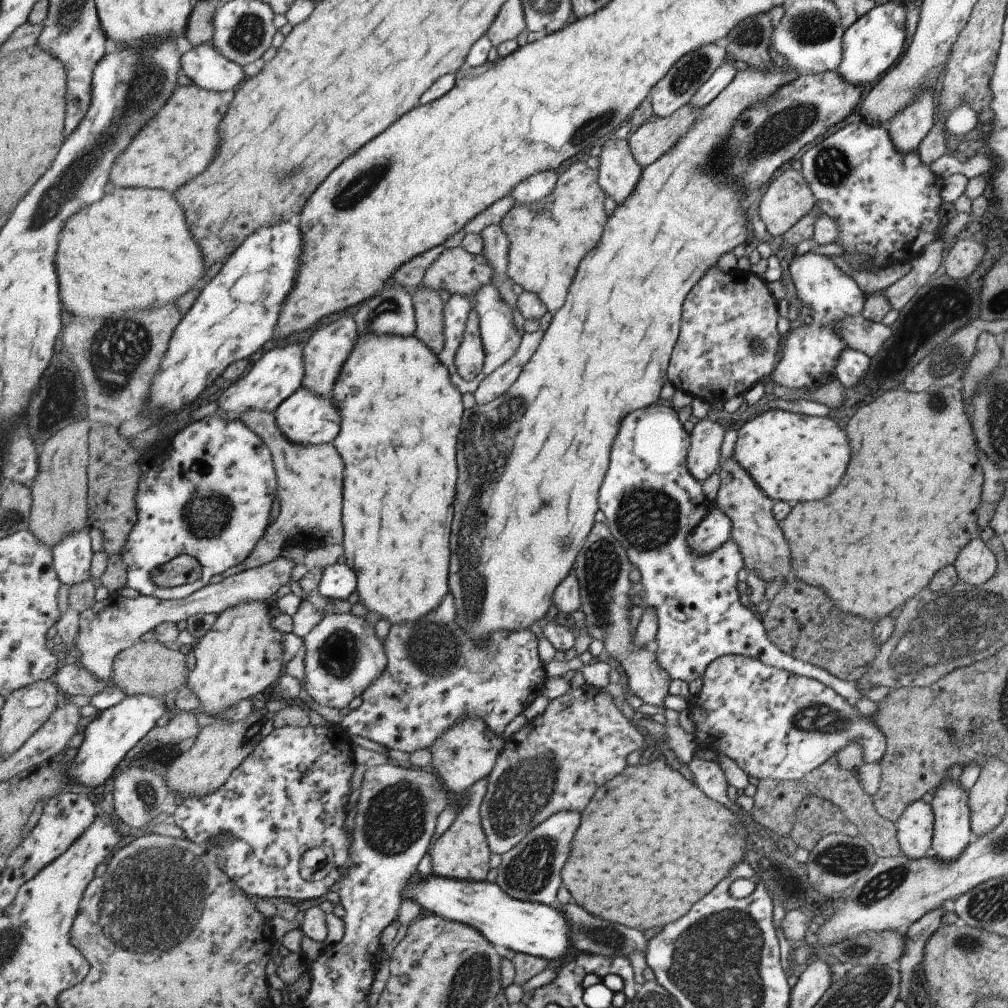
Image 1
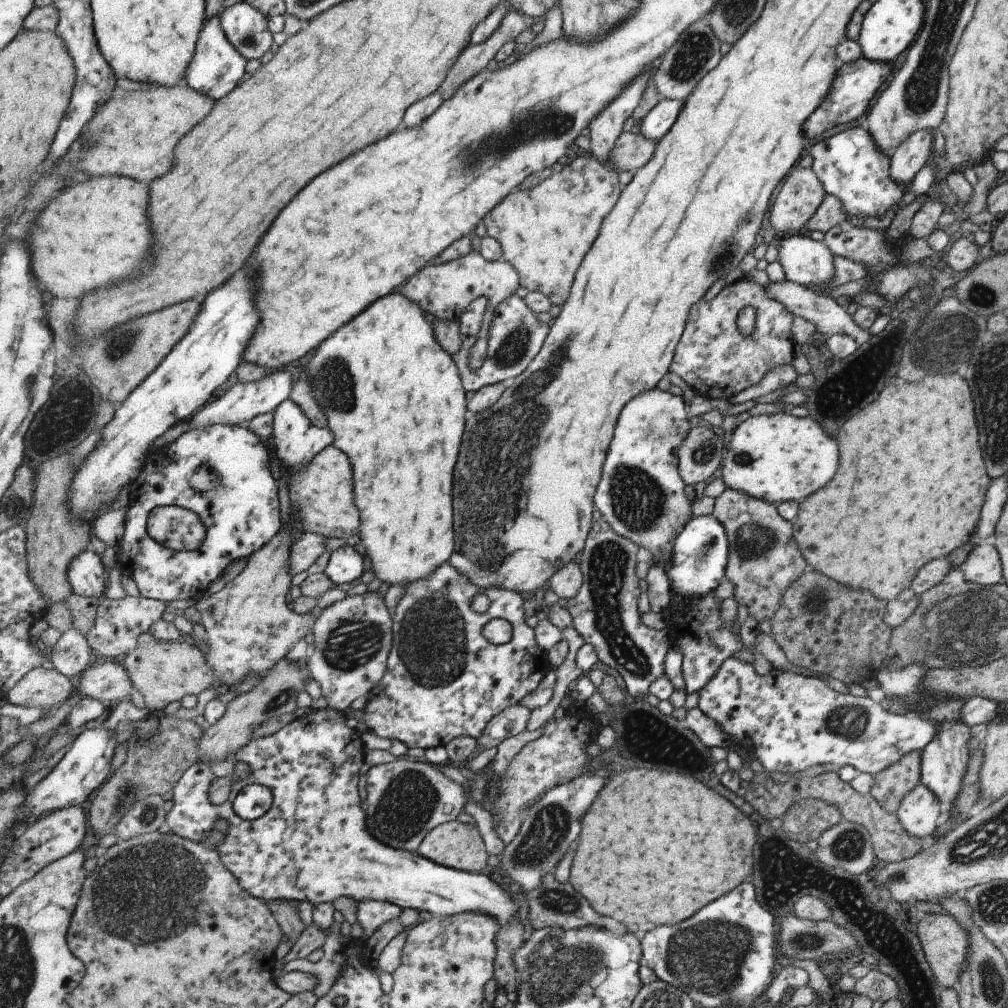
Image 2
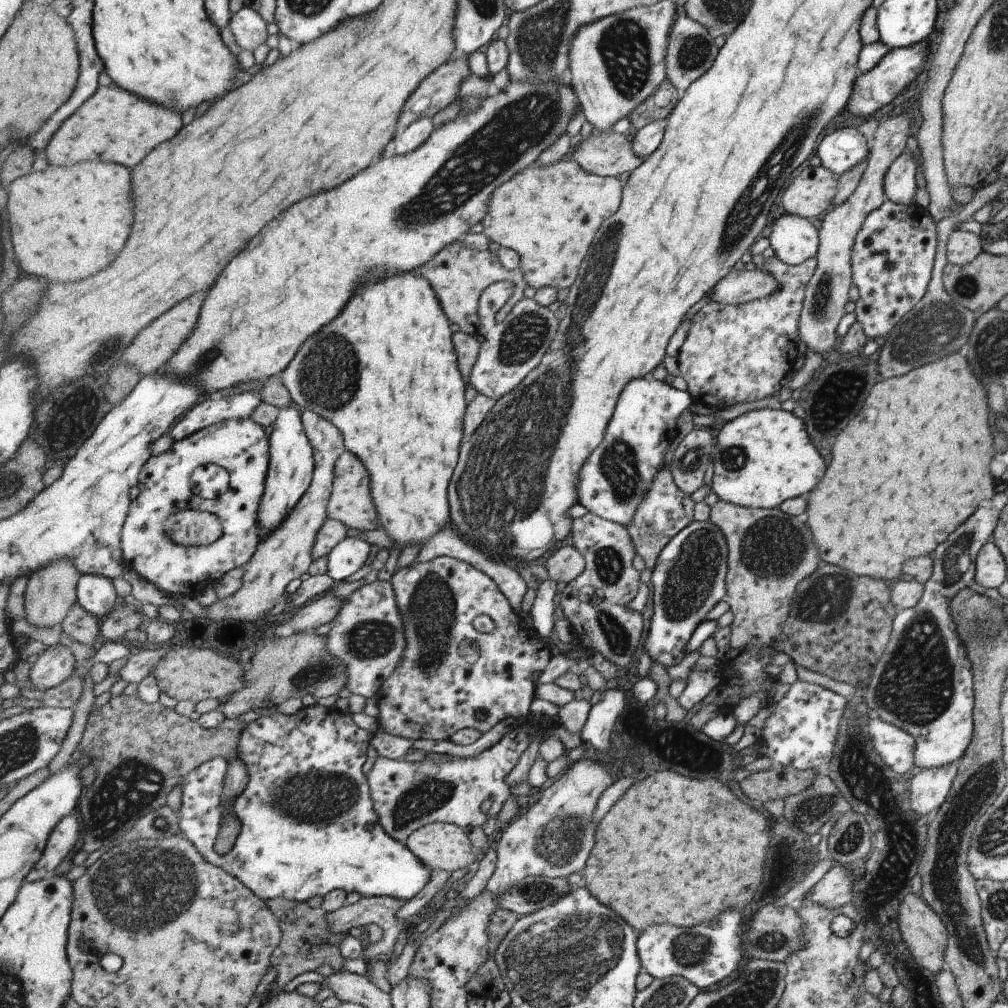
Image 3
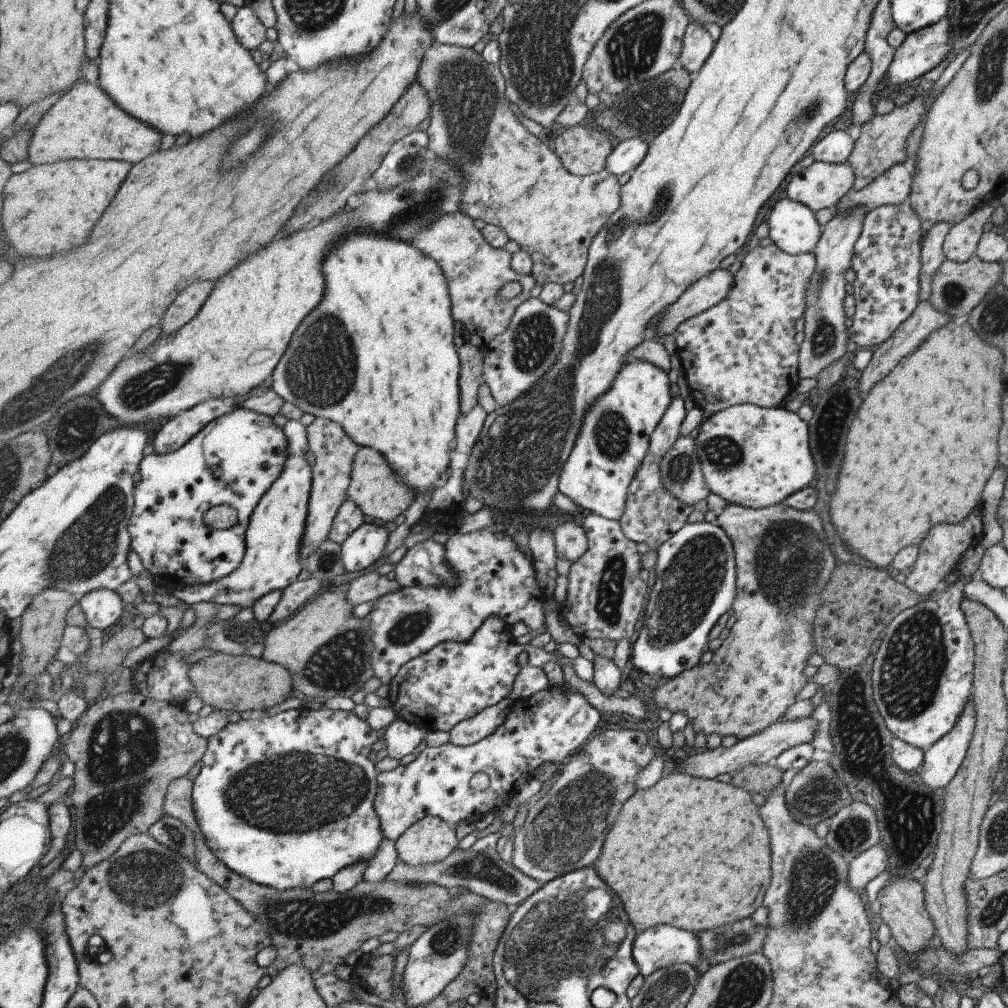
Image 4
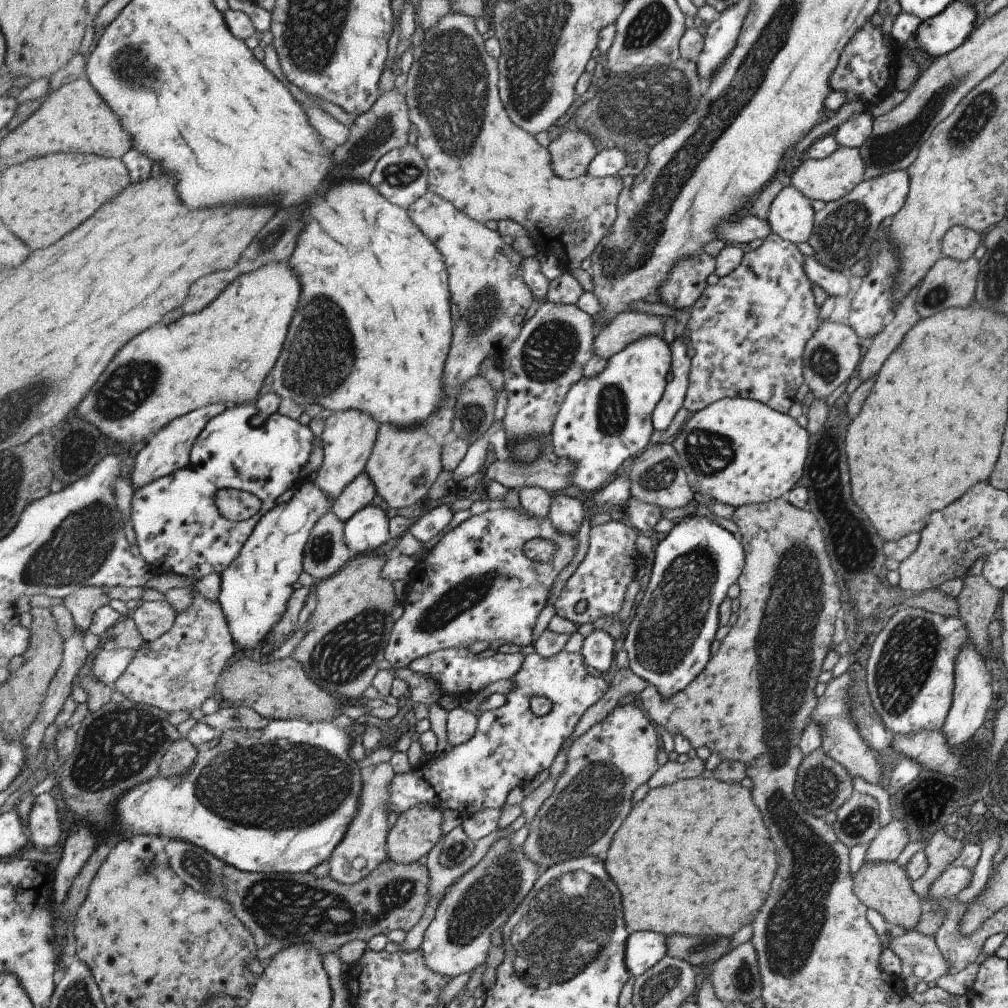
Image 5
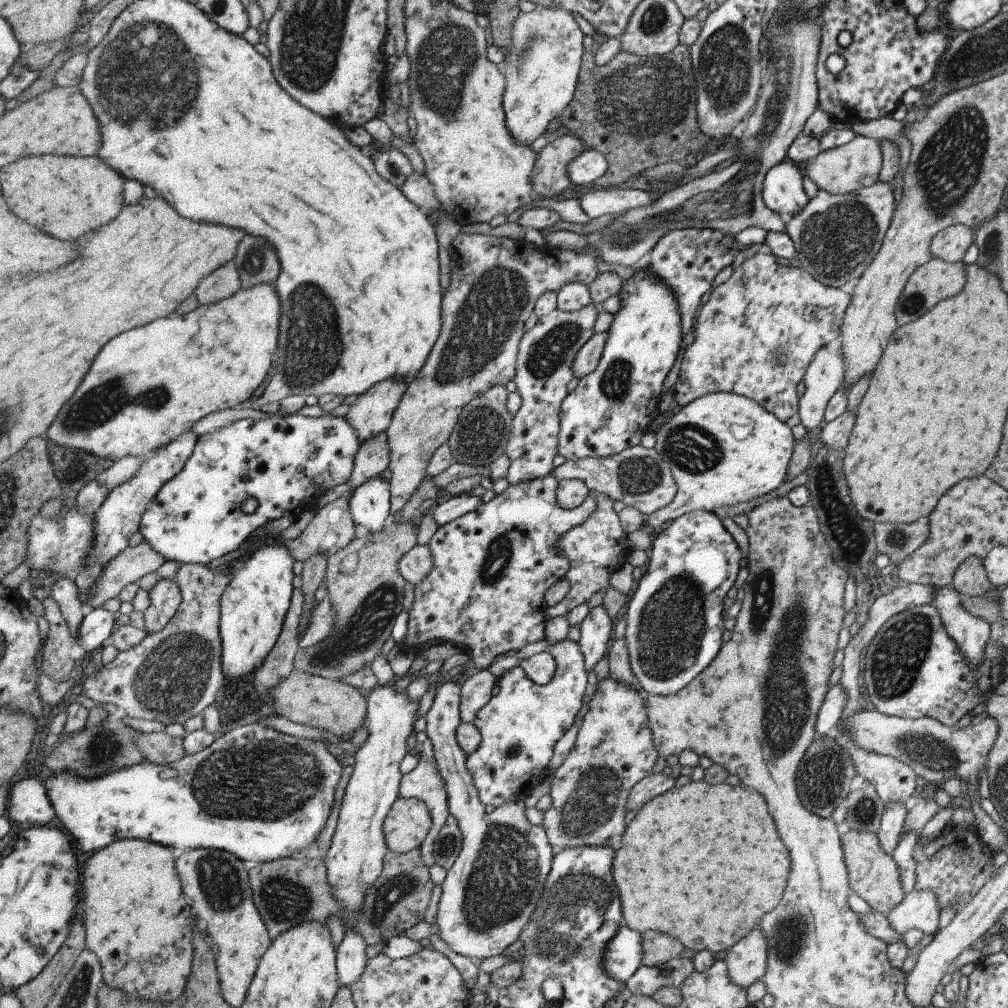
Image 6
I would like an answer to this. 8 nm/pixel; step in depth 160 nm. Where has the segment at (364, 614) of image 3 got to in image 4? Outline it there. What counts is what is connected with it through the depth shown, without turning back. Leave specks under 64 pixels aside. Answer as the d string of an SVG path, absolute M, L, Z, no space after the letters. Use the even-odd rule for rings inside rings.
M505 527L509 535L503 530L483 528L470 533L454 533L450 536L445 543L445 561L453 571L458 573L458 585L452 587L443 583L437 586L399 587L375 601L375 608L365 619L370 622L374 632L375 677L379 677L382 683L391 683L398 676L399 670L410 660L429 653L431 649L445 641L465 642L473 638L474 634L482 628L483 623L491 617L499 617L509 627L517 622L524 622L531 631L538 630L539 633L546 631L543 610L545 610L545 601L549 598L549 594L538 579L533 554L531 553L532 558L529 558L511 537L512 528Z

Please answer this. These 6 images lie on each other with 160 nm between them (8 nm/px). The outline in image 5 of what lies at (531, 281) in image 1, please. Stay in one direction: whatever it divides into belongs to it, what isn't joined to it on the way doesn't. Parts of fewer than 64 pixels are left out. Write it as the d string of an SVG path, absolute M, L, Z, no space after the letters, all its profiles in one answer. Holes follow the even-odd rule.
M461 13L444 14L438 25L422 37L420 45L413 47L413 63L404 90L410 108L409 118L418 129L415 145L429 169L429 192L455 203L460 211L480 223L514 220L524 224L537 250L556 255L563 270L589 261L617 220L617 200L623 192L621 179L589 174L564 179L554 171L548 147L541 146L535 135L523 131L507 116L498 85L499 61L487 52L486 40L472 17Z

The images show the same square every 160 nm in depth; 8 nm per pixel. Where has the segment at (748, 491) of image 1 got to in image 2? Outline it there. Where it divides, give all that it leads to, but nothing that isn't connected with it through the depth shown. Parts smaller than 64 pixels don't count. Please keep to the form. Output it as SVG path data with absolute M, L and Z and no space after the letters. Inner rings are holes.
M725 488L723 492L717 498L714 499L714 508L712 513L713 518L717 518L719 522L723 524L723 527L726 528L727 542L731 542L731 566L727 566L727 581L733 586L733 599L737 605L743 605L747 609L748 616L753 616L757 623L763 622L763 620L770 620L774 616L774 613L779 609L779 604L781 603L782 595L785 593L785 590L788 588L789 584L793 583L799 574L803 572L805 568L805 560L799 552L799 548L795 548L793 544L793 538L791 538L791 524L788 521L783 520L779 514L776 512L776 504L769 504L765 500L758 500L757 498L751 498L749 494L743 494L739 490L733 490L733 488Z

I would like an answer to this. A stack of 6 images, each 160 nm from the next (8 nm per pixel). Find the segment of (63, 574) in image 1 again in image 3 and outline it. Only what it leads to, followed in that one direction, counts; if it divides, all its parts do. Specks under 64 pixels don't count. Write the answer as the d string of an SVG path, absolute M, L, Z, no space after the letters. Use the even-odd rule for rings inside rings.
M83 574L78 583L78 604L89 614L103 620L120 604L120 600L109 578L99 574Z

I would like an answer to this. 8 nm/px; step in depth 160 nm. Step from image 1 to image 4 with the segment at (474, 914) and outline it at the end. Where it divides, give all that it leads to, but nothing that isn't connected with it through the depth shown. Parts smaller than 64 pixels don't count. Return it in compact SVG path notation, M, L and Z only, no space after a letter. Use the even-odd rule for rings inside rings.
M300 707L281 711L267 718L263 715L252 720L247 716L243 716L235 723L229 723L219 734L208 740L207 750L202 758L202 769L194 778L192 807L198 827L203 833L204 839L208 842L208 847L230 869L250 878L252 881L279 890L311 887L322 878L333 880L340 870L350 864L359 861L367 861L369 864L375 856L382 838L385 837L376 811L379 770L373 764L373 753L371 752L371 748L377 740L381 740L381 732L371 728L367 720L361 720L352 711L332 709L318 711Z

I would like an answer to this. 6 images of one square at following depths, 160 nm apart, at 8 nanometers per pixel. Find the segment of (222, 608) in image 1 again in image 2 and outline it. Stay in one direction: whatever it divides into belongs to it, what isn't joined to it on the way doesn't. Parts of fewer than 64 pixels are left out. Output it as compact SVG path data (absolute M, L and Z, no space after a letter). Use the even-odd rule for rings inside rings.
M304 533L293 544L290 566L294 575L309 571L312 565L327 551L327 536L323 534ZM141 594L136 597L125 596L123 599L101 598L98 605L96 622L89 630L88 642L95 654L121 660L139 646L139 636L150 632L150 628L159 620L161 614L169 611L165 602L159 599L148 599Z

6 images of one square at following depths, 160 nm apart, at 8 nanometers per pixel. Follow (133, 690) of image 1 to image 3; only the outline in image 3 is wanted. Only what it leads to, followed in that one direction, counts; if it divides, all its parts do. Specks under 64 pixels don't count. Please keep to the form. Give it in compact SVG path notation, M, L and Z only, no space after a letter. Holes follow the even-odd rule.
M171 647L165 651L165 656L159 664L151 670L160 692L167 694L177 701L190 700L194 703L213 698L227 698L245 688L247 670L241 668L240 663L231 656L221 656L213 650L203 648Z

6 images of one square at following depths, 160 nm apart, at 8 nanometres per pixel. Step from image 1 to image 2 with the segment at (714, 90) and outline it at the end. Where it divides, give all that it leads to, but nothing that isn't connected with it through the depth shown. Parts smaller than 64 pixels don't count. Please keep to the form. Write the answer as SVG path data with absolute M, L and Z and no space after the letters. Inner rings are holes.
M664 99L641 124L641 132L649 140L659 143L673 128L673 124L680 118L685 101Z

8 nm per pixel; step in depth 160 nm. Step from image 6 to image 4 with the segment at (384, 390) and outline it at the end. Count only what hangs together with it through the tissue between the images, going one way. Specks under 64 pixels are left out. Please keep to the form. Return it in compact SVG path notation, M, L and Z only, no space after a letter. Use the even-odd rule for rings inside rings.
M317 416L309 425L308 434L310 450L315 456L315 464L312 468L310 514L308 515L304 542L302 543L302 561L304 564L308 561L308 556L329 537L335 517L339 514L339 509L349 498L354 462L363 448L356 440L351 438L351 435L347 434L347 430L344 429L342 424L321 416Z

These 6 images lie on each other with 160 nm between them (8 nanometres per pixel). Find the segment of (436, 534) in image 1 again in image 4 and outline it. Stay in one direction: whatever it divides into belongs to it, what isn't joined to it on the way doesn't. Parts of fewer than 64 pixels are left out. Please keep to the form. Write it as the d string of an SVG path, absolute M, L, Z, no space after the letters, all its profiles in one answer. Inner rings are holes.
M359 230L351 232L345 238L341 238L331 254L327 254L327 260L323 264L323 272L327 278L327 296L321 306L311 314L311 318L305 318L301 326L296 330L286 353L279 361L278 368L271 376L272 386L277 394L287 403L293 403L313 416L321 416L342 424L347 434L356 440L361 446L371 446L377 450L383 450L387 458L391 458L395 472L404 478L404 483L416 490L416 497L429 490L437 480L444 480L449 460L452 460L451 440L455 438L455 426L461 416L461 389L460 376L462 362L458 353L459 344L455 343L455 320L453 302L450 295L450 286L442 266L431 255L421 252L417 246L413 246L407 240L401 238L387 238L383 234L375 234L373 230Z

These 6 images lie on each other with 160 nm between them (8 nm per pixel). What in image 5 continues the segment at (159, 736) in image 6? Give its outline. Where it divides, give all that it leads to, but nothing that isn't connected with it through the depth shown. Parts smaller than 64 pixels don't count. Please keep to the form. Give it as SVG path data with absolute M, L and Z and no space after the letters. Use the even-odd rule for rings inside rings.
M187 736L179 737L163 755L160 774L166 777L181 774L198 759L198 753L198 748Z

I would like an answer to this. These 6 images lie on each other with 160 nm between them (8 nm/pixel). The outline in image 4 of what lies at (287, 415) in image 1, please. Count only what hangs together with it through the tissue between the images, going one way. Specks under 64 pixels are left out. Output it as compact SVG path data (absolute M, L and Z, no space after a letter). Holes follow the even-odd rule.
M289 419L282 426L290 442L290 458L282 476L262 498L255 509L248 529L246 557L242 565L219 582L198 586L190 590L173 591L177 599L194 605L203 601L229 604L239 608L251 608L259 598L273 590L284 591L299 580L299 574L305 567L302 561L302 543L310 514L310 496L312 493L313 466L307 464L307 448L310 448L309 426L300 420Z

